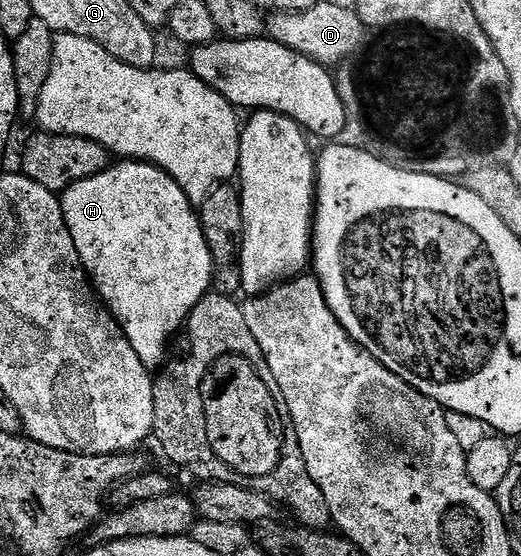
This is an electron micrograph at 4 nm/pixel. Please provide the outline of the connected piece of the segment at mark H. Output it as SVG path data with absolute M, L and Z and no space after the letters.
M118 161L115 162L107 171L102 171L99 175L88 177L84 181L76 181L68 190L61 192L62 212L64 221L68 225L68 233L72 233L72 241L76 241L76 253L80 253L80 261L84 265L86 274L90 276L90 282L103 307L109 311L113 319L120 325L124 337L136 349L136 357L140 357L142 364L152 373L157 372L159 368L167 362L166 342L177 333L178 330L187 326L192 309L211 290L214 282L214 270L212 269L212 253L208 249L208 241L204 237L202 220L195 204L188 201L184 189L168 177L159 167L152 163L143 163L141 161Z

